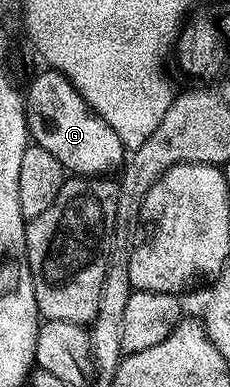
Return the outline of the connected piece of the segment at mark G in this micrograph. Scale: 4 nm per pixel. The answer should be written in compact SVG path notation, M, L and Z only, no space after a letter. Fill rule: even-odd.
M88 103L85 104L25 104L26 110L35 110L35 114L27 114L27 129L29 131L30 137L33 139L40 151L49 156L55 156L56 160L60 162L63 166L64 171L70 172L75 176L107 176L112 172L110 170L118 171L120 167L124 165L125 162L125 151L121 140L117 136L117 132L113 132L113 128L109 128L109 124L105 124L105 120L100 122L95 122L95 113L91 111L91 106Z

